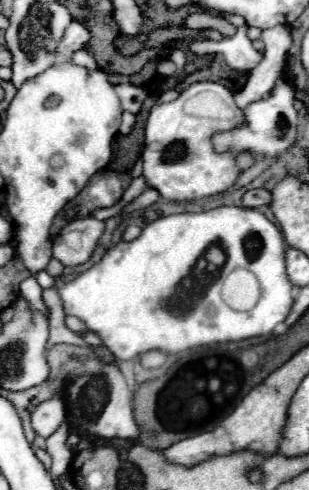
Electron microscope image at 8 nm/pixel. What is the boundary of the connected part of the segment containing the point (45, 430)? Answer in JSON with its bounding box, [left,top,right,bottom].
[32,398,66,438]

